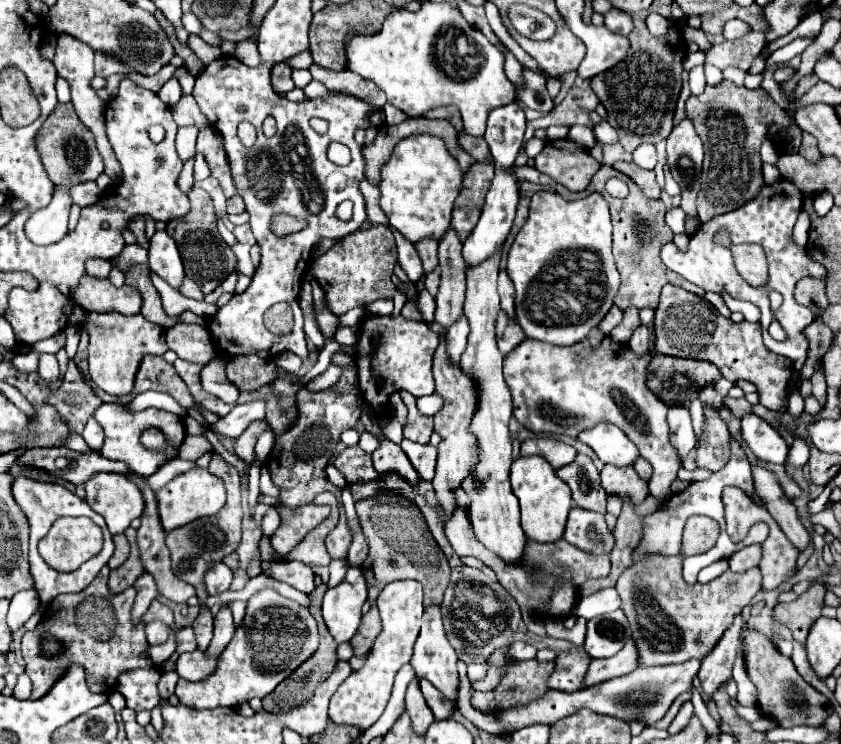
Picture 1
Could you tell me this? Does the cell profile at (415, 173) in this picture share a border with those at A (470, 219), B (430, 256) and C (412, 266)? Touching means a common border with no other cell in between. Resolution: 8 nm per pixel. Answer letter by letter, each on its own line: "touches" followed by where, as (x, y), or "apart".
A: touches (455, 198)
B: touches (427, 237)
C: touches (402, 234)

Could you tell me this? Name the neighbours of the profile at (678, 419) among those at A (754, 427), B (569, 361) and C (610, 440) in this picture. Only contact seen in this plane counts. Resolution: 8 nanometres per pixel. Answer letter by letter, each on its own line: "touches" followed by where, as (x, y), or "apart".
A: apart
B: touches (668, 435)
C: apart

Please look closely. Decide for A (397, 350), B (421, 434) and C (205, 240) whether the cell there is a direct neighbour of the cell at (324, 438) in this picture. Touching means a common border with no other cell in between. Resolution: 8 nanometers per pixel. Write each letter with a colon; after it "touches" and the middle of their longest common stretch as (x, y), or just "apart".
A: touches (357, 379)
B: apart
C: apart

